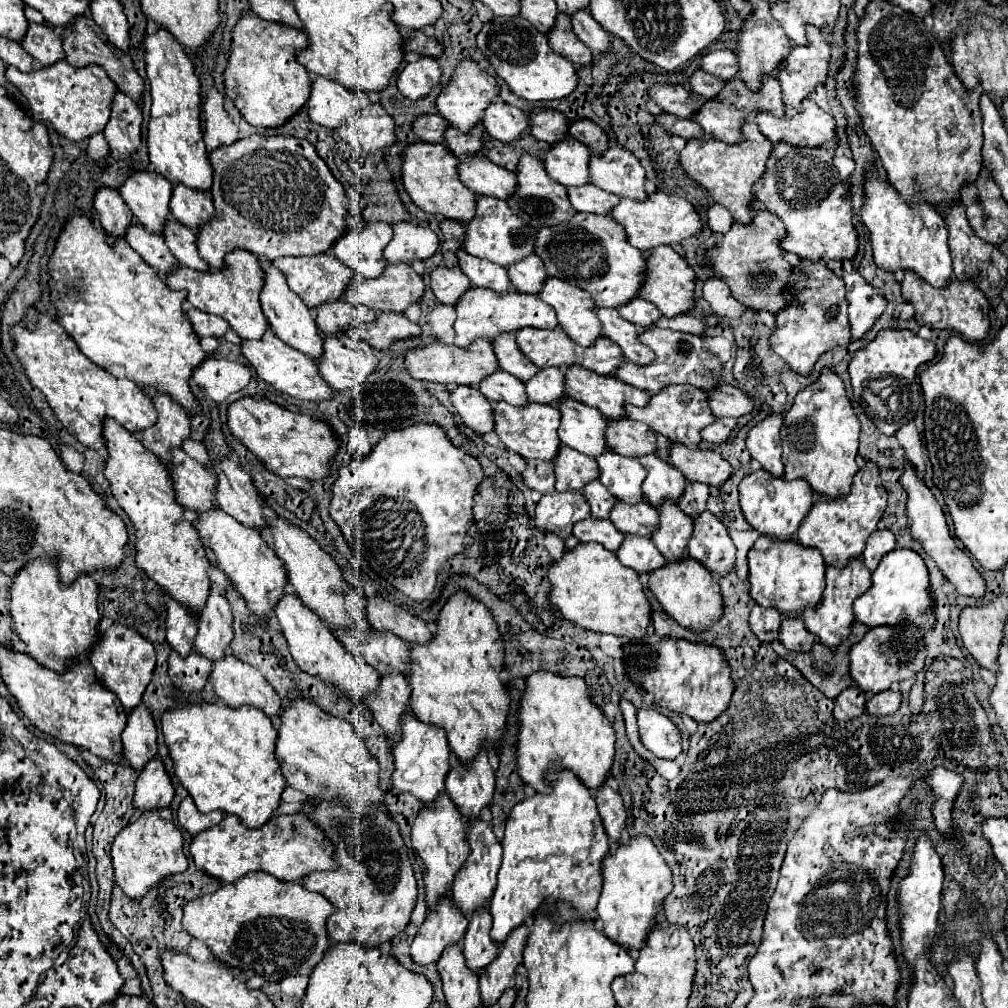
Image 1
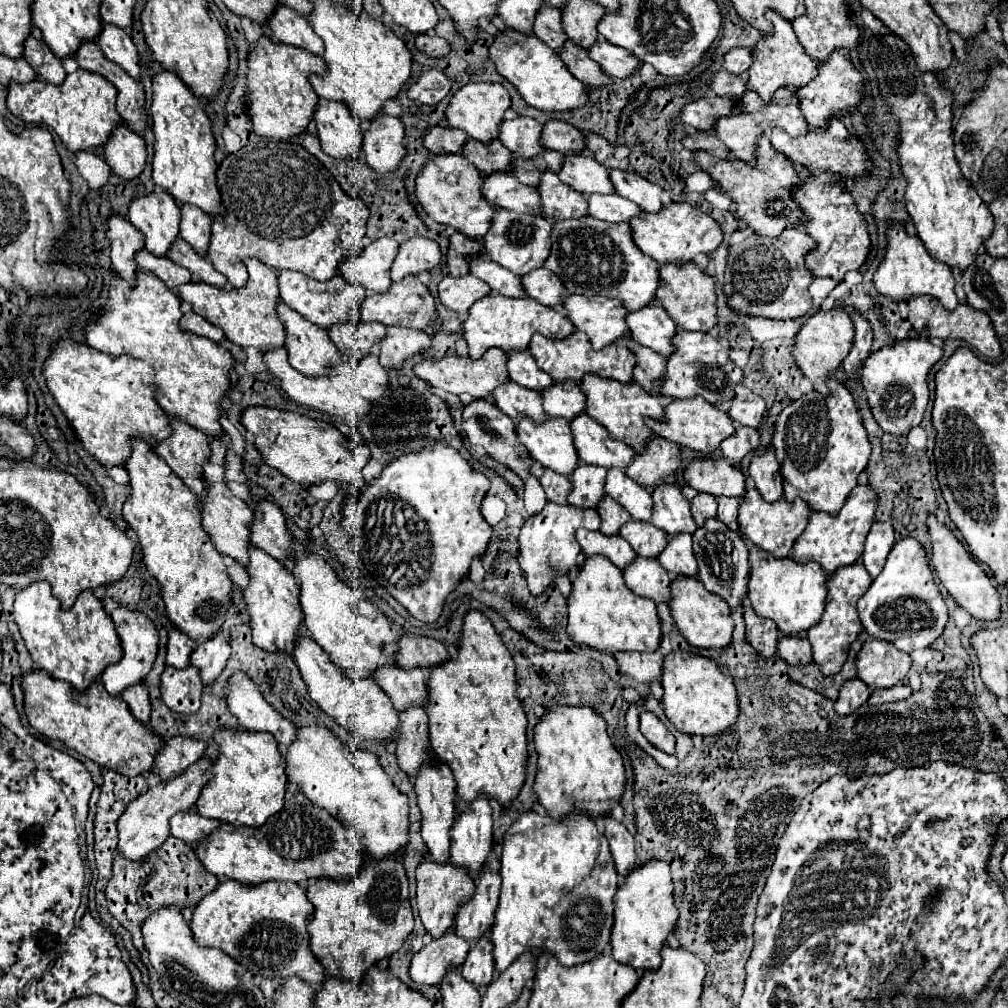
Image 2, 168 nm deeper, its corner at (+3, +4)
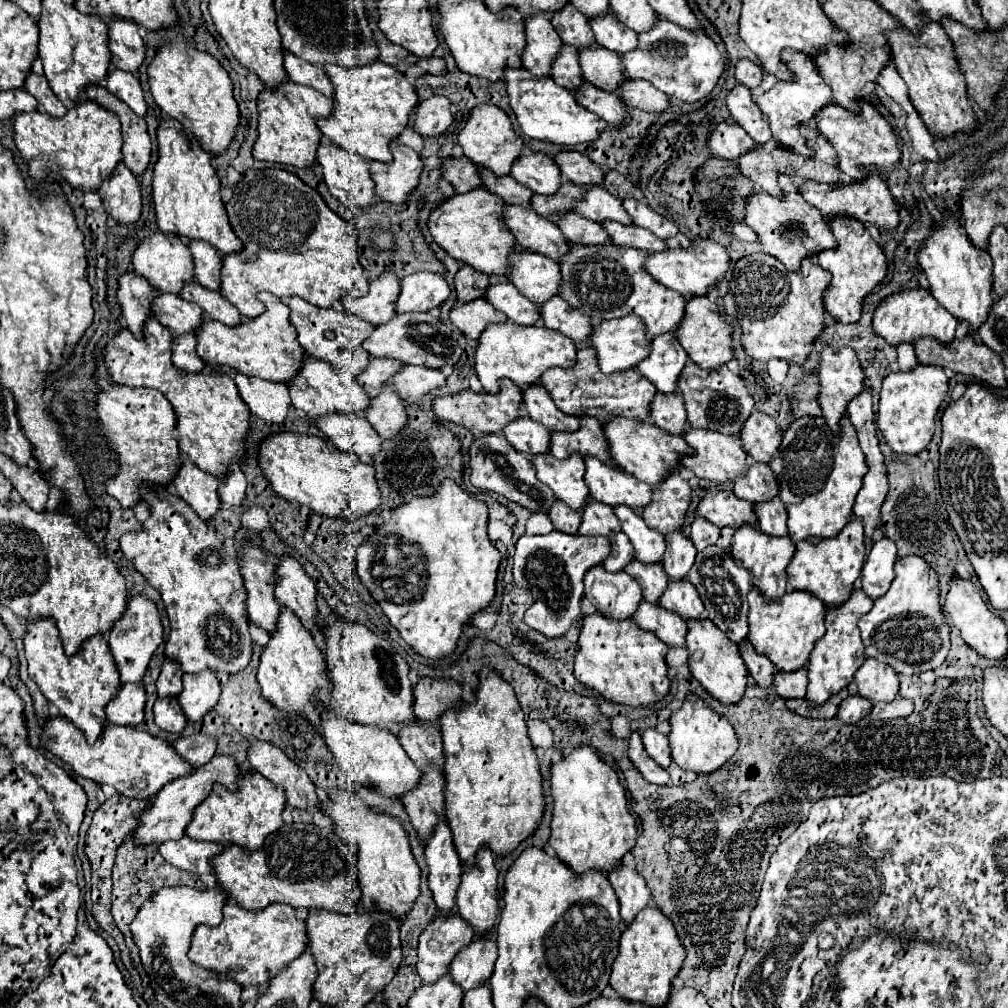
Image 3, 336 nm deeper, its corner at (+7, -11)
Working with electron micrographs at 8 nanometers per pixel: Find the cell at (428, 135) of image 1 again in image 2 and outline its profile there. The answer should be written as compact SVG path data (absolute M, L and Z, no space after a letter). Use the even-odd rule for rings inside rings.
M431 125L425 129L423 133L423 145L431 151L431 153L459 153L461 145L467 141L467 135L459 129L451 129L451 127L443 127L443 125Z

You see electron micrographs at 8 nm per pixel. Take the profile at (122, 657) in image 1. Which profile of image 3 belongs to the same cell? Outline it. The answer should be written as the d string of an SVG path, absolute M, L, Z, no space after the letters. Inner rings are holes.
M131 596L127 612L113 626L113 630L109 634L109 650L115 658L115 664L117 664L117 670L121 676L121 684L141 682L141 678L147 670L147 664L149 664L153 652L157 650L157 646L161 644L161 640L163 640L163 624L161 624L161 616L159 616L155 602L145 596Z

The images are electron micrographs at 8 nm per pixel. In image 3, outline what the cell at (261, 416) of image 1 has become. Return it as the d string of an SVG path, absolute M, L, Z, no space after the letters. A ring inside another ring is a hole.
M279 432L263 440L259 448L259 466L263 468L271 488L283 496L289 502L297 502L301 506L311 508L315 514L325 518L345 518L345 520L357 520L361 516L367 516L381 504L381 490L375 482L375 468L371 464L363 464L357 456L349 452L341 452L337 446L329 446L319 436L307 436L307 434L295 434L295 432Z

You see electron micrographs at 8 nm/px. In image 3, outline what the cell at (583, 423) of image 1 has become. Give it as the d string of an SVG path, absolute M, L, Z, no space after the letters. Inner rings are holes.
M593 456L585 458L585 466L585 482L589 486L593 500L609 506L625 504L637 512L641 512L641 508L645 508L651 502L649 484L639 482L623 470L601 464Z

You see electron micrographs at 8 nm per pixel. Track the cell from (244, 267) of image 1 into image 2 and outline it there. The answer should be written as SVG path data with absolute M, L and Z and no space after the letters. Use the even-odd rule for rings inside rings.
M247 259L245 267L249 271L249 281L245 287L225 287L225 289L213 289L213 285L205 283L185 283L177 287L177 293L181 299L193 305L193 311L205 319L209 319L213 325L221 327L225 331L225 337L233 341L235 345L251 345L259 351L269 351L275 347L281 347L285 341L285 329L283 323L277 319L275 303L279 297L277 287L277 271L269 269L265 263L257 259Z

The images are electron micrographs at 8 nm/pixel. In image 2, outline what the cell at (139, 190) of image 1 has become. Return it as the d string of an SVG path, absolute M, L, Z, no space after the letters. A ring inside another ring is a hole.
M159 187L129 205L129 221L143 233L145 249L155 255L165 255L179 235L179 217L177 201Z

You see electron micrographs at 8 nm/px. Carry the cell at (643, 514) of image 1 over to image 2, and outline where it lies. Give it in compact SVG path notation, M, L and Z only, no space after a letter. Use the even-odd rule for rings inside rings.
M627 521L621 525L621 537L629 541L633 551L643 557L657 557L665 545L667 545L667 533L661 533L653 523L649 521Z

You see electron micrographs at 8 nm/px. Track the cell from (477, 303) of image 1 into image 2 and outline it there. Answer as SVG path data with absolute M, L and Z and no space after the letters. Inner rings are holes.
M491 293L489 297L481 297L481 301L475 301L473 307L469 309L467 319L463 321L463 337L469 347L469 357L473 359L479 359L489 347L499 347L503 351L527 349L533 333L541 333L549 339L563 339L573 331L575 331L573 323L559 309L541 305L531 297L515 299L497 293Z

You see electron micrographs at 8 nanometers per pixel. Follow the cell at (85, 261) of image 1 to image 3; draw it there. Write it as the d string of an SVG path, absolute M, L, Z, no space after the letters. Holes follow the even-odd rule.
M149 318L145 322L145 340L137 340L129 330L121 330L107 346L105 350L105 362L109 368L109 374L113 378L113 382L117 384L125 384L125 386L135 386L135 388L155 388L161 394L165 394L165 398L173 404L175 414L177 414L177 422L179 422L179 438L185 440L185 444L179 444L183 456L187 456L197 468L201 468L203 472L215 476L215 478L223 478L231 472L231 464L239 464L245 458L245 438L249 434L249 418L251 412L245 408L245 402L241 400L235 382L229 376L223 376L219 372L199 372L199 374L187 374L181 372L173 366L171 362L171 332L157 324L155 318Z

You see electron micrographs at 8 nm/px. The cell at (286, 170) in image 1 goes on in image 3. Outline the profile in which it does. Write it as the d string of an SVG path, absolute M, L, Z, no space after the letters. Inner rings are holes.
M267 168L267 170L249 170L243 180L235 186L233 190L233 198L231 202L227 202L227 214L229 214L229 222L233 226L233 232L239 236L239 240L243 242L243 250L237 252L237 254L227 254L225 256L225 264L221 268L221 294L241 312L241 316L247 316L247 318L257 318L261 312L265 312L263 304L257 300L257 294L259 292L271 292L273 296L277 296L279 300L289 300L293 296L299 296L303 300L307 300L309 304L317 306L317 308L331 308L335 300L341 300L345 296L365 296L369 284L367 284L367 278L363 276L363 266L359 264L359 250L357 250L357 236L353 234L353 226L347 224L341 216L335 216L335 212L323 202L323 198L307 184L303 184L295 174L291 172L285 172L281 168Z

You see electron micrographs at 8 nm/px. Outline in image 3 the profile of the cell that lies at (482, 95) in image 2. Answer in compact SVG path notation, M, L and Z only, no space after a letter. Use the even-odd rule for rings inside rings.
M479 104L477 108L473 108L469 120L459 132L459 144L463 148L463 154L475 166L489 168L495 176L509 176L513 162L521 156L521 150L523 150L523 138L515 134L509 116L493 104Z

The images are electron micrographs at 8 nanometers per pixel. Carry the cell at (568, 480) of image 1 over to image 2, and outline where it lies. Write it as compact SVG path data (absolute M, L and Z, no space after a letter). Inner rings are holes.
M579 463L569 475L571 491L567 495L567 503L579 507L597 507L599 499L605 495L605 473L607 469L601 469L599 465Z

